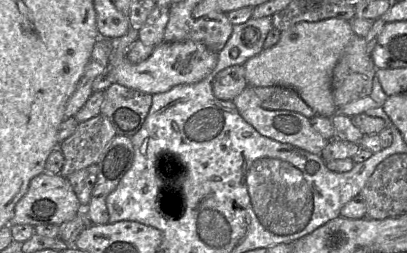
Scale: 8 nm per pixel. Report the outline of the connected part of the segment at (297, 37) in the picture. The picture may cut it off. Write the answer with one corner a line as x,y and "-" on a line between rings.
340,18
297,23
281,31
277,44
263,49
244,64
247,84
292,88
318,115
331,118
338,113
331,87
333,70
354,35
350,22

